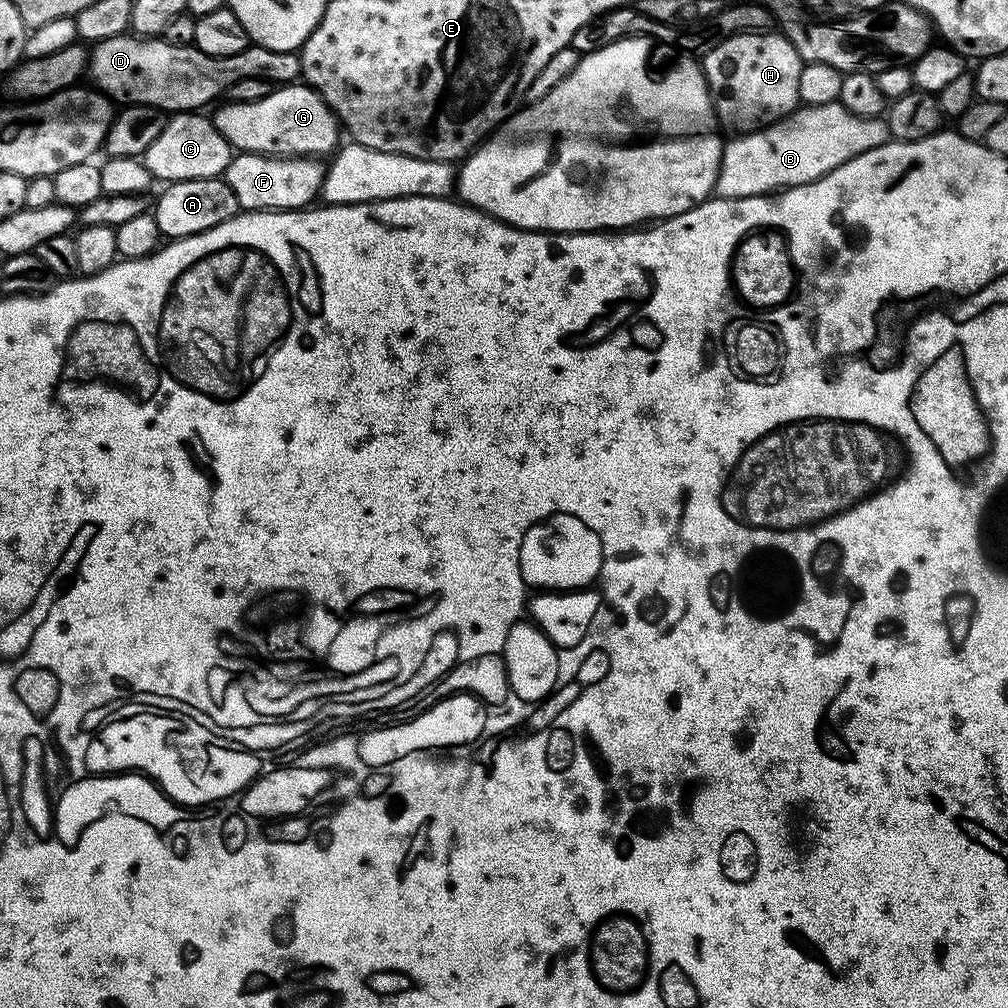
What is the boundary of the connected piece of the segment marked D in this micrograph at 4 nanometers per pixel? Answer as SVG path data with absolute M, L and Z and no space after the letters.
M121 34L95 41L91 45L90 55L86 60L86 72L97 89L105 96L121 105L145 104L151 108L175 114L203 109L203 104L211 102L215 96L223 97L228 87L242 78L263 76L277 78L296 78L300 76L300 57L296 52L272 52L268 48L249 46L233 56L207 56L201 48L187 44L172 44L163 38L141 38L135 34Z

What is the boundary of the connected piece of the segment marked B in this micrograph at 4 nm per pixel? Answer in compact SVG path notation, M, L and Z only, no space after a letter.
M839 102L813 108L804 106L777 124L770 124L759 132L737 135L732 141L727 141L715 191L721 197L737 200L809 184L858 154L877 148L889 136L888 125L883 119L863 120L861 116L847 112Z

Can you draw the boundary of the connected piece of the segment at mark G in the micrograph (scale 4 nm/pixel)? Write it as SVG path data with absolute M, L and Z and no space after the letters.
M303 82L285 84L288 84L285 88L273 87L270 95L258 98L258 102L224 102L216 113L211 113L213 126L226 137L233 149L244 154L316 158L321 155L319 152L331 153L337 147L338 121L328 103Z

